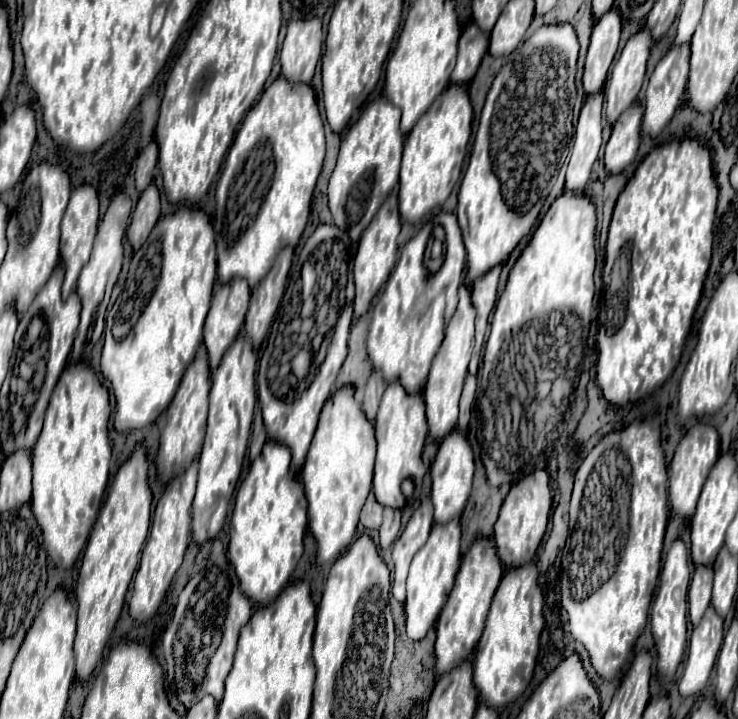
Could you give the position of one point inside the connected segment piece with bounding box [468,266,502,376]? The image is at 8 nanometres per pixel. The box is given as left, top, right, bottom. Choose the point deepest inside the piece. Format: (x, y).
(484, 290)

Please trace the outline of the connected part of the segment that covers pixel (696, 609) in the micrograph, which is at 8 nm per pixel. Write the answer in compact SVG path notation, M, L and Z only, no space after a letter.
M696 566L694 574L692 574L692 582L688 588L688 614L692 624L698 624L704 610L710 604L710 592L712 592L712 566Z

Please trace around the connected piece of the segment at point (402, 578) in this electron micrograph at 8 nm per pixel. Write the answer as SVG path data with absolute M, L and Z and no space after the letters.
M424 498L420 506L410 516L404 532L400 538L392 544L392 562L394 562L394 580L392 580L392 596L398 602L404 602L406 598L406 574L412 556L424 546L428 532L432 528L432 502Z

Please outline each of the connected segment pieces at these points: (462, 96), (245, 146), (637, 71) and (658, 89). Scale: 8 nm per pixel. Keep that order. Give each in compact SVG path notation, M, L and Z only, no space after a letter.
M450 84L438 100L424 112L424 116L414 124L404 140L402 168L400 168L400 216L406 222L420 222L434 206L444 204L450 196L458 172L462 168L468 140L472 132L472 106L466 88L460 84Z
M278 76L246 114L234 144L226 156L224 170L216 184L216 246L218 246L218 278L222 284L234 278L246 278L254 288L270 270L276 252L282 246L296 246L310 214L310 202L316 178L324 162L324 126L316 106L314 90L308 84L288 82Z
M646 28L638 30L626 42L620 58L612 66L610 82L606 88L606 116L614 122L630 104L636 102L646 74L652 38Z
M680 44L672 46L666 56L658 62L656 70L650 76L648 88L646 88L646 108L644 108L644 120L642 120L642 130L648 132L650 136L658 136L662 128L670 122L674 110L678 108L684 90L686 90L686 80L688 80L688 60L690 60L690 46Z

